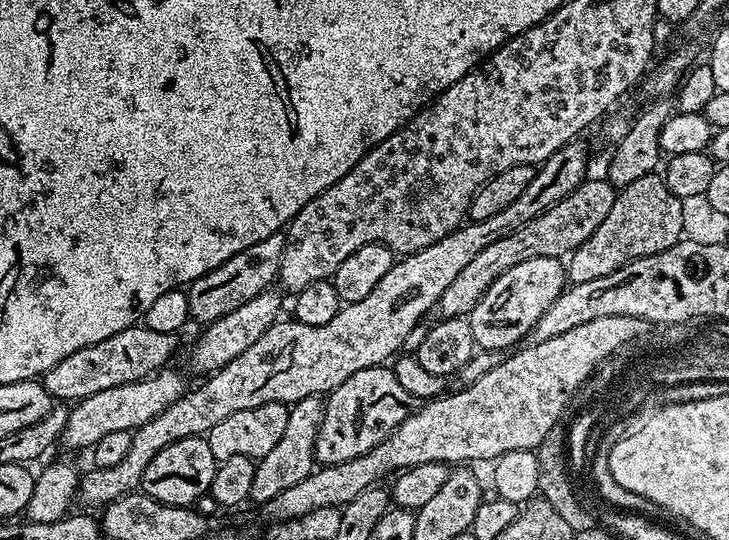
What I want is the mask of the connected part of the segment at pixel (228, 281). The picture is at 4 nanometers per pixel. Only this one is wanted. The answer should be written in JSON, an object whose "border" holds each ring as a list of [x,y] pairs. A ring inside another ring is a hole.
{"border":[[[283,231],[270,234],[270,238],[262,238],[262,242],[246,246],[246,250],[222,262],[222,266],[210,270],[210,274],[187,285],[191,319],[197,320],[200,326],[210,325],[215,320],[221,320],[226,314],[230,314],[230,310],[238,310],[242,302],[250,302],[250,298],[269,291],[277,283],[280,275],[282,254],[286,250],[287,241],[288,237]]]}

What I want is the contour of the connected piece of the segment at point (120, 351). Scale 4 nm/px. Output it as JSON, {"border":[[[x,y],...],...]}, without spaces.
{"border":[[[133,326],[118,334],[110,334],[110,338],[94,346],[86,346],[70,354],[70,358],[62,358],[58,366],[54,366],[46,373],[42,383],[52,395],[53,401],[85,400],[90,398],[90,394],[98,394],[101,390],[110,390],[114,386],[126,386],[130,382],[145,380],[155,372],[167,369],[168,359],[176,352],[176,339],[178,336],[175,332]]]}

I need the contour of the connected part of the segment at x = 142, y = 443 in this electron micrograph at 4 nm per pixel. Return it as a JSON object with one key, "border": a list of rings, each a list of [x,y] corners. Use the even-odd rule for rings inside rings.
{"border":[[[580,142],[562,146],[537,167],[534,182],[530,182],[530,186],[526,186],[524,193],[510,206],[506,206],[506,210],[494,214],[494,218],[465,223],[463,226],[455,228],[450,234],[446,234],[446,238],[426,246],[421,252],[410,252],[403,258],[397,259],[390,271],[383,276],[382,282],[378,282],[378,286],[374,286],[374,290],[370,290],[370,294],[366,294],[366,298],[362,298],[362,302],[344,304],[340,312],[334,314],[334,318],[330,318],[330,322],[326,322],[326,326],[310,326],[295,318],[289,318],[289,320],[284,318],[274,326],[270,326],[270,330],[266,330],[266,334],[262,334],[262,338],[258,338],[258,342],[254,342],[254,346],[250,346],[250,350],[238,354],[238,358],[234,358],[234,362],[227,364],[221,372],[212,373],[211,376],[200,382],[193,392],[192,389],[185,391],[184,395],[179,396],[166,410],[162,410],[162,414],[158,414],[150,422],[135,429],[130,436],[132,441],[129,442],[128,449],[125,450],[121,460],[116,460],[113,464],[106,465],[105,468],[92,468],[88,473],[85,471],[80,478],[79,503],[81,500],[82,503],[100,510],[113,504],[118,498],[137,491],[142,482],[142,474],[146,474],[146,466],[150,466],[150,461],[157,456],[158,450],[162,450],[166,446],[170,446],[170,442],[178,442],[182,438],[207,437],[208,432],[214,430],[214,426],[218,426],[218,422],[230,418],[230,414],[238,414],[238,410],[250,410],[254,406],[262,406],[270,402],[291,406],[304,398],[319,397],[321,394],[333,392],[338,386],[342,386],[342,382],[346,382],[346,378],[350,378],[350,374],[358,374],[358,370],[374,368],[391,361],[403,349],[406,334],[410,334],[410,330],[414,330],[414,326],[422,323],[425,319],[423,316],[428,311],[431,313],[435,309],[438,298],[442,298],[442,290],[446,290],[446,286],[450,286],[450,282],[454,282],[454,278],[458,278],[458,274],[462,274],[462,270],[466,270],[466,266],[470,262],[470,258],[474,258],[474,254],[486,250],[486,246],[490,246],[490,242],[498,242],[498,238],[506,238],[506,234],[518,230],[518,226],[526,226],[526,222],[534,222],[534,218],[538,218],[538,214],[542,214],[558,202],[562,202],[562,198],[566,198],[577,186],[584,183],[589,175],[587,172],[588,152],[580,145]]]}

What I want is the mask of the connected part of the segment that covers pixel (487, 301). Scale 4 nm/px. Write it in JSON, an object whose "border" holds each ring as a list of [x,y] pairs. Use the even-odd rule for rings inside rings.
{"border":[[[530,258],[530,262],[518,262],[518,266],[510,266],[506,274],[502,274],[488,287],[486,294],[474,306],[474,310],[467,317],[466,323],[472,327],[472,336],[477,340],[481,349],[498,352],[512,350],[523,341],[524,335],[554,306],[554,302],[566,287],[566,268],[557,258]]]}

